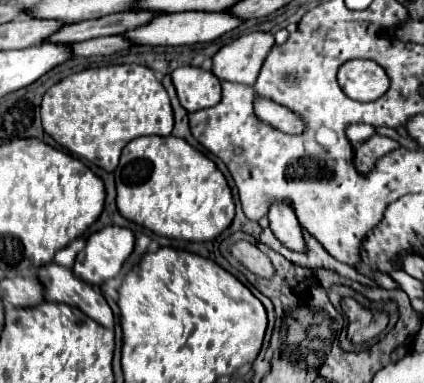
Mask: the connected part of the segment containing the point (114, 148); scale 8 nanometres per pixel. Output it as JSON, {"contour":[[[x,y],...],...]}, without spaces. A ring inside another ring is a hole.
{"contour":[[[107,65],[73,73],[49,87],[41,103],[41,121],[45,133],[61,147],[105,171],[113,171],[119,163],[121,149],[129,141],[143,135],[171,135],[173,109],[165,87],[149,67]]]}

